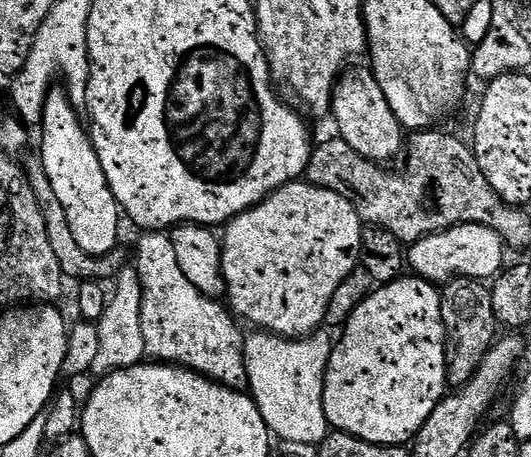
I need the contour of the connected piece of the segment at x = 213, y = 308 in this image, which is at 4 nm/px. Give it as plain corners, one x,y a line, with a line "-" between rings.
149,231
141,236
140,244
136,247
134,266
142,281
142,337
145,356
152,361
197,371
199,375
204,375
215,383
221,383
224,387
247,388
248,378
244,360
246,335
245,332
240,332
241,324
234,318
233,312
223,302
198,293
198,289
194,289
190,281
186,281
186,276
178,265
178,256
174,253
174,245
167,234

